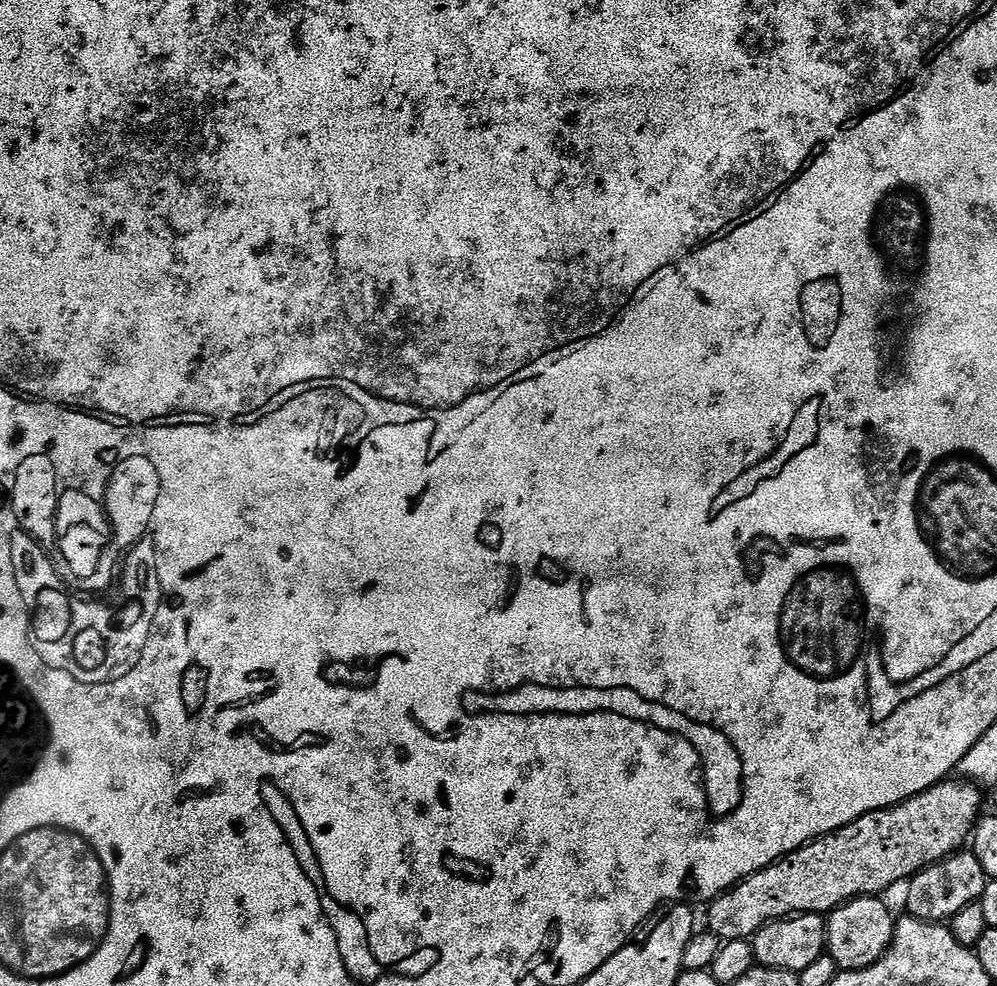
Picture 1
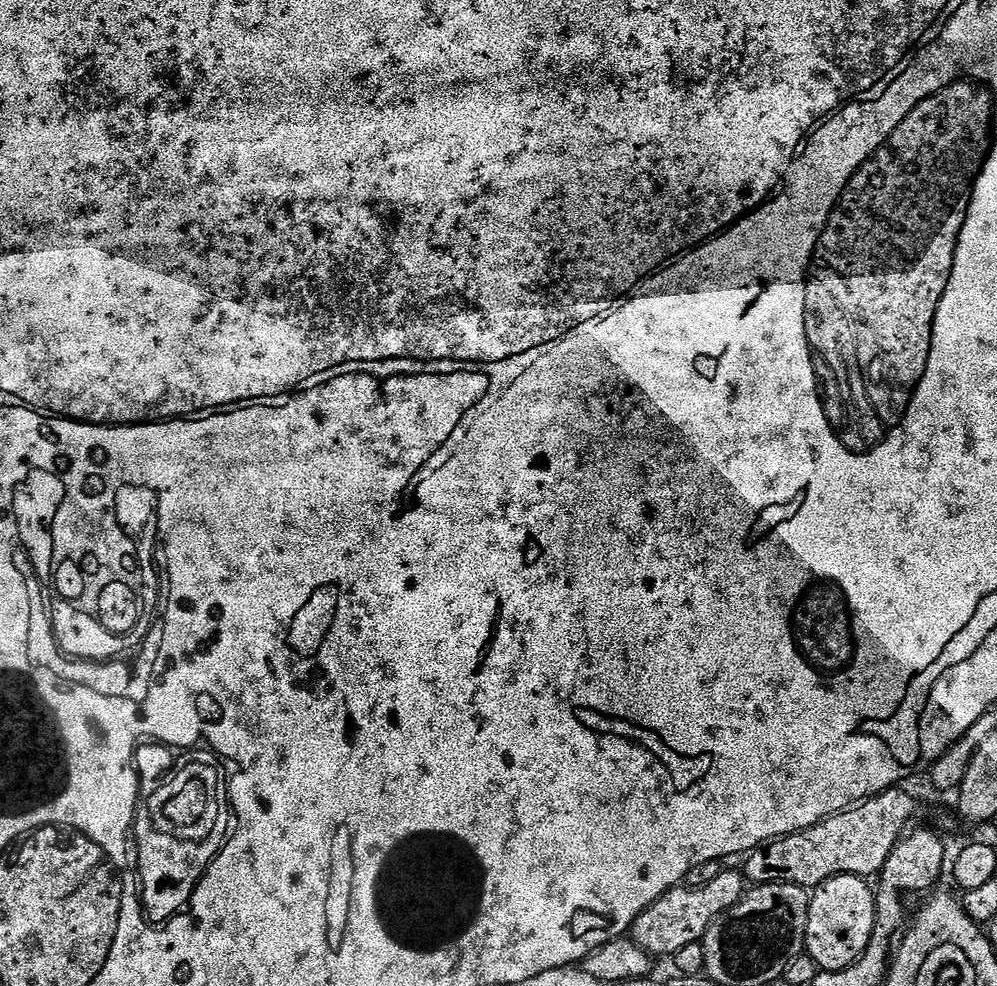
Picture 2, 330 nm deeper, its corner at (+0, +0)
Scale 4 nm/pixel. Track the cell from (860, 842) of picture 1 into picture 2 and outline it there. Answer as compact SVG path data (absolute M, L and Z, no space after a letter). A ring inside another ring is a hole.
M722 870L718 874L718 878L714 878L714 882L706 882L706 886L702 886L701 888L677 886L670 889L665 896L654 901L654 903L635 920L632 924L630 939L642 950L646 950L649 956L653 958L659 958L659 956L672 958L675 957L678 950L682 950L682 946L701 943L709 926L711 926L723 912L733 908L745 894L745 877L741 875L739 871L736 872Z

